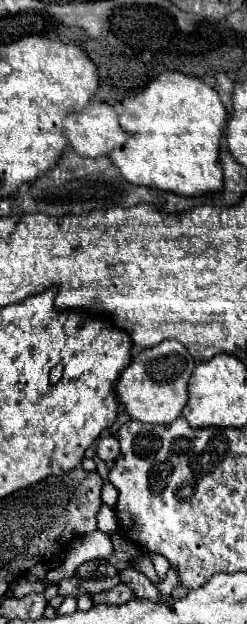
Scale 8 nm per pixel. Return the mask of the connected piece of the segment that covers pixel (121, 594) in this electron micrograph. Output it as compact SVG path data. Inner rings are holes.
M120 583L112 591L102 591L102 593L92 595L92 601L94 603L106 603L106 605L122 605L122 603L128 603L132 597L134 597L134 593L130 591L130 587Z

